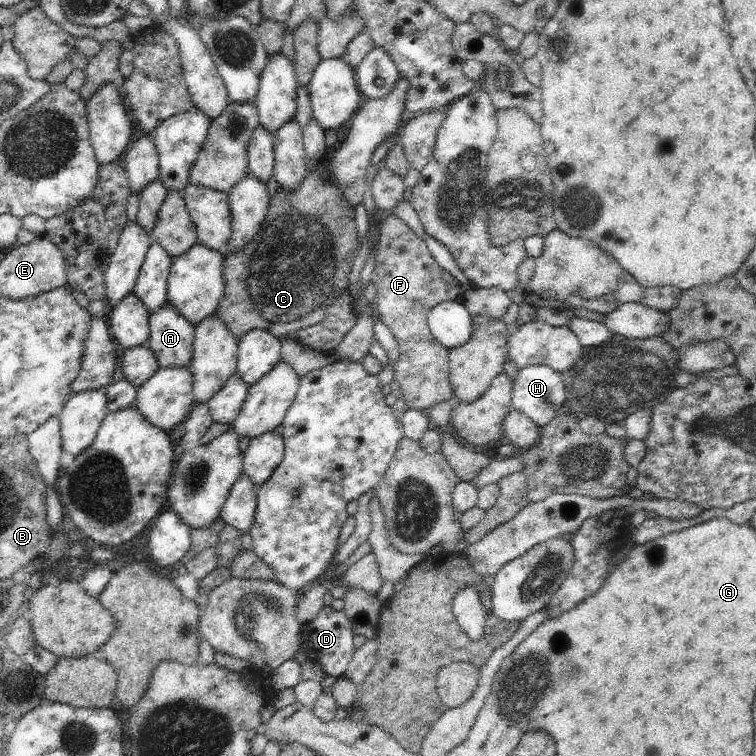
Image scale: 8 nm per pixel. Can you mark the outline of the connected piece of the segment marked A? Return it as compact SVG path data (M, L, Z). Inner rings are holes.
M167 303L149 317L146 343L156 356L159 367L187 367L193 356L195 326Z

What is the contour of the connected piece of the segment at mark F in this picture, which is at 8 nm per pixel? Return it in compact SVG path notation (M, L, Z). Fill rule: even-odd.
M393 215L381 226L371 284L377 291L378 316L394 335L400 349L393 376L406 405L428 413L430 408L441 402L451 402L449 349L439 344L430 333L427 317L439 303L461 299L464 291L460 282L440 268L428 251L426 242Z

